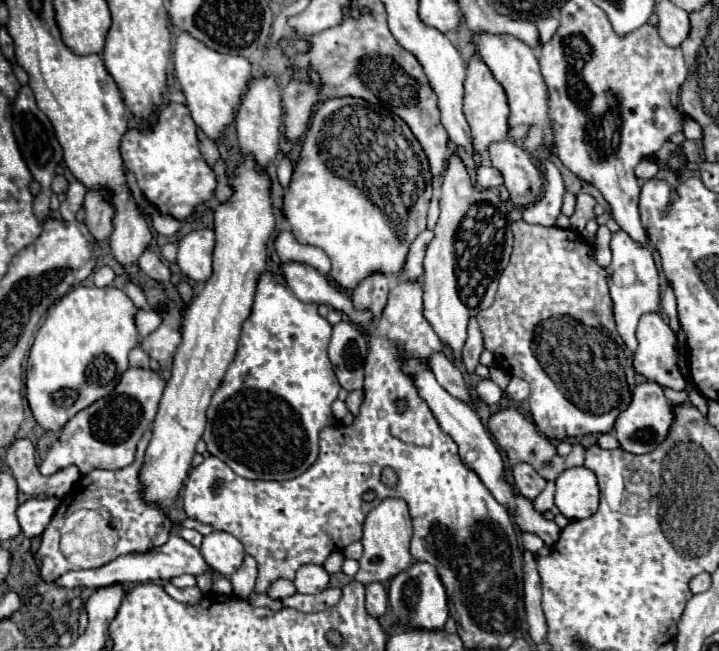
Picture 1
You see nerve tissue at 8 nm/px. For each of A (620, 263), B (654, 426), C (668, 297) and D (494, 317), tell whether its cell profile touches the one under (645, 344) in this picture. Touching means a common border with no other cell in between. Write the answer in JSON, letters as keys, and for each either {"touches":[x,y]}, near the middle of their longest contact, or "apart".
{"A":{"touches":[636,327]},"B":{"touches":[656,382]},"C":{"touches":[671,328]},"D":{"touches":[632,363]}}

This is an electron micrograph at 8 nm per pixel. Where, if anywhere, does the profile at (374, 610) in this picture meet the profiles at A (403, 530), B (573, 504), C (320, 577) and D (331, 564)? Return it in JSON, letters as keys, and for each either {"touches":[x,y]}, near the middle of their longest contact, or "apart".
{"A":{"touches":[376,582]},"B":"apart","C":"apart","D":"apart"}

